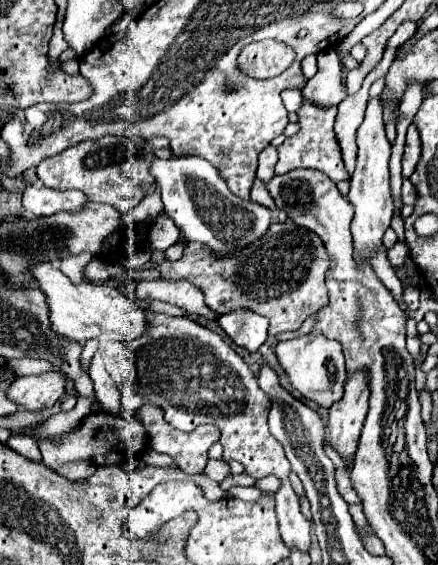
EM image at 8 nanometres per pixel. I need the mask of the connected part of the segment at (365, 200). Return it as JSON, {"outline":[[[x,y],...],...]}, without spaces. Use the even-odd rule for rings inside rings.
{"outline":[[[368,100],[364,122],[358,128],[358,160],[356,170],[350,178],[348,202],[354,206],[352,218],[352,236],[358,260],[370,260],[370,252],[382,244],[382,234],[390,228],[394,204],[390,196],[390,142],[386,138],[382,122],[382,100]]]}

